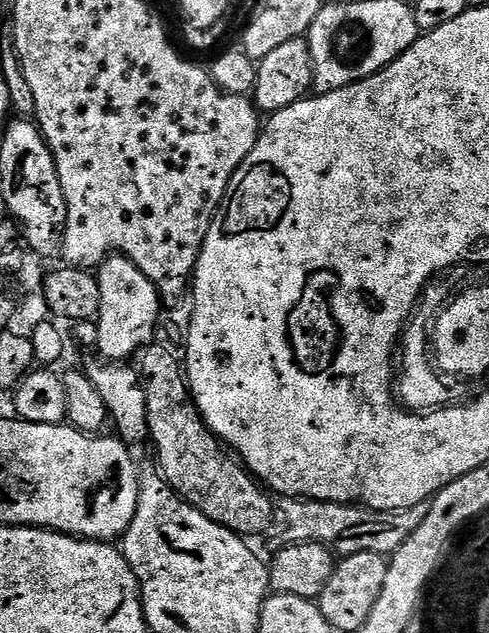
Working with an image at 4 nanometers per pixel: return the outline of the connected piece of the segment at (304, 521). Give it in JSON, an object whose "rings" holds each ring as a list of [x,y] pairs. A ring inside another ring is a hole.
{"rings":[[[284,498],[278,504],[277,511],[281,516],[281,523],[283,519],[284,525],[287,526],[288,544],[316,543],[319,539],[335,539],[335,535],[343,535],[343,531],[351,531],[351,527],[363,527],[363,535],[367,535],[367,539],[375,539],[375,527],[383,527],[383,539],[387,539],[387,549],[383,555],[390,557],[416,531],[421,521],[425,521],[427,508],[428,504],[422,503],[400,511],[368,511],[366,507],[346,503]]]}

